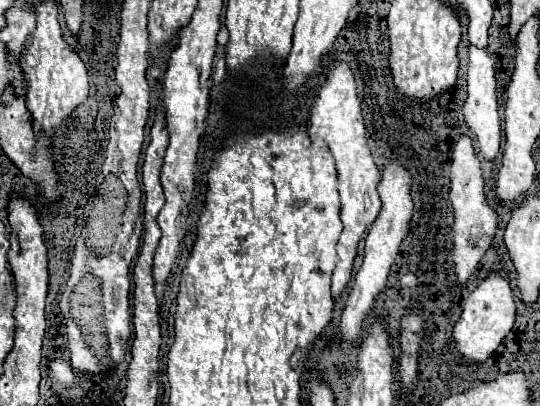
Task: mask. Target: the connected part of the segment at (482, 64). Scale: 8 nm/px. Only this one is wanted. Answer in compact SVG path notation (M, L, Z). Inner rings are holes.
M469 46L469 68L467 68L469 96L465 100L463 114L465 114L465 122L467 122L469 130L471 130L471 134L477 138L479 152L487 160L493 160L497 156L499 140L501 140L501 118L499 118L499 106L497 106L497 78L495 78L497 62L499 60L495 58L495 54L489 52L487 48Z

